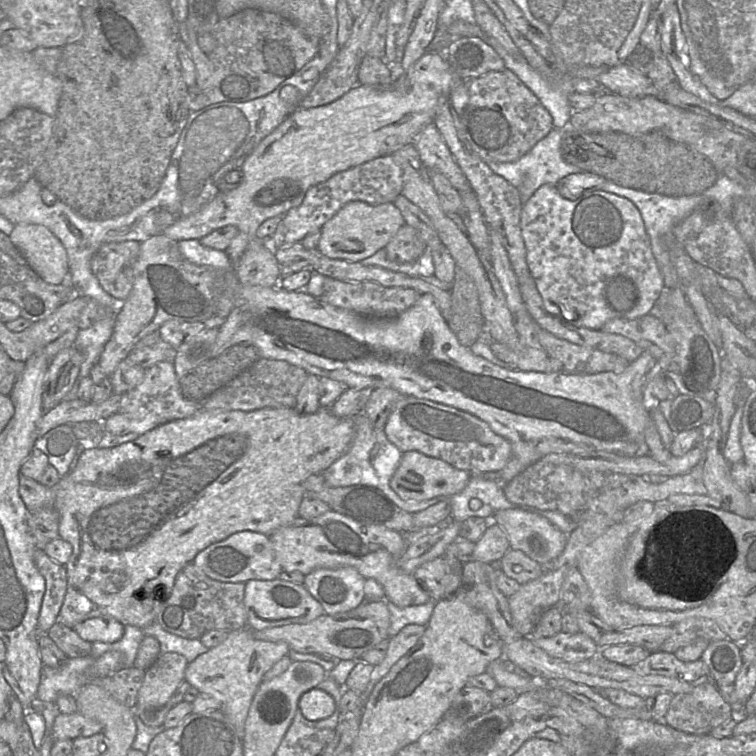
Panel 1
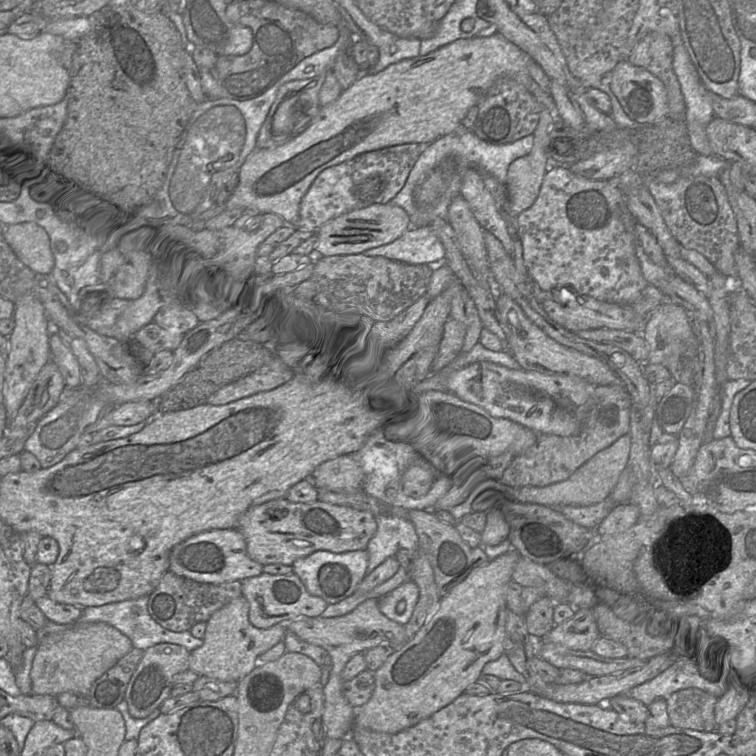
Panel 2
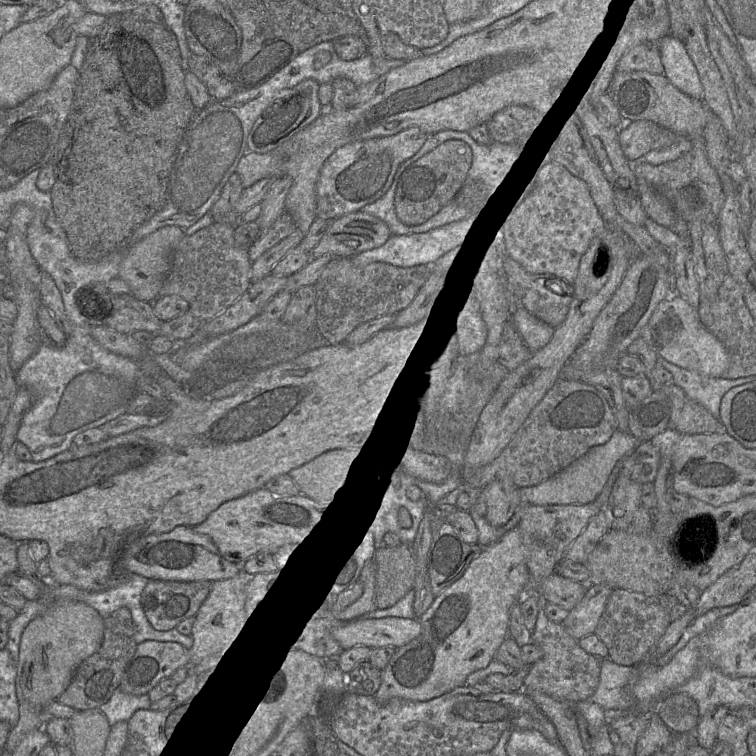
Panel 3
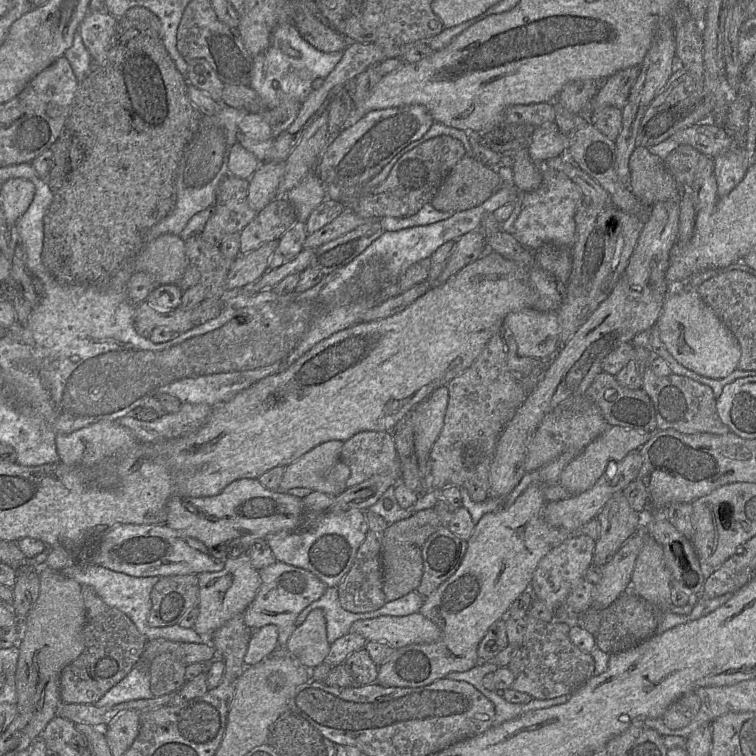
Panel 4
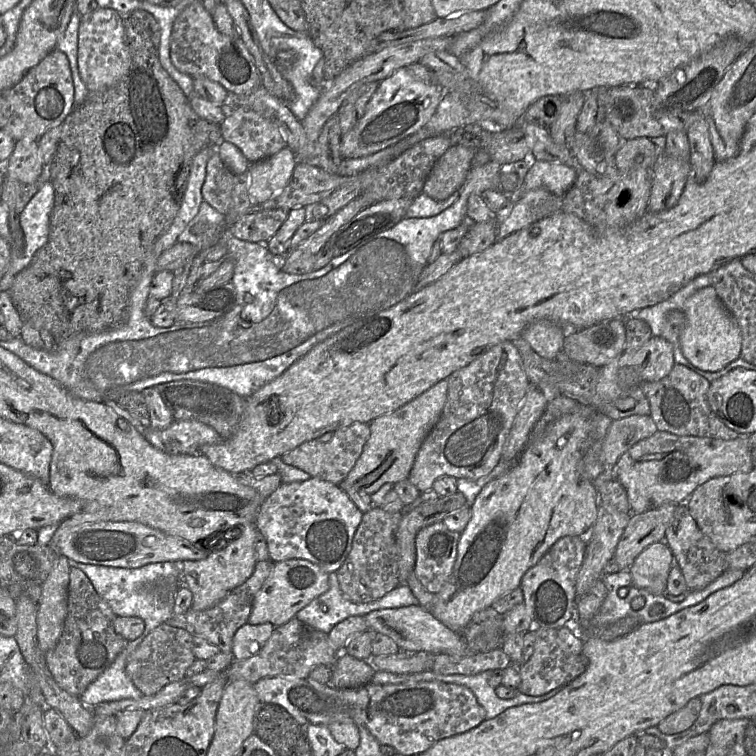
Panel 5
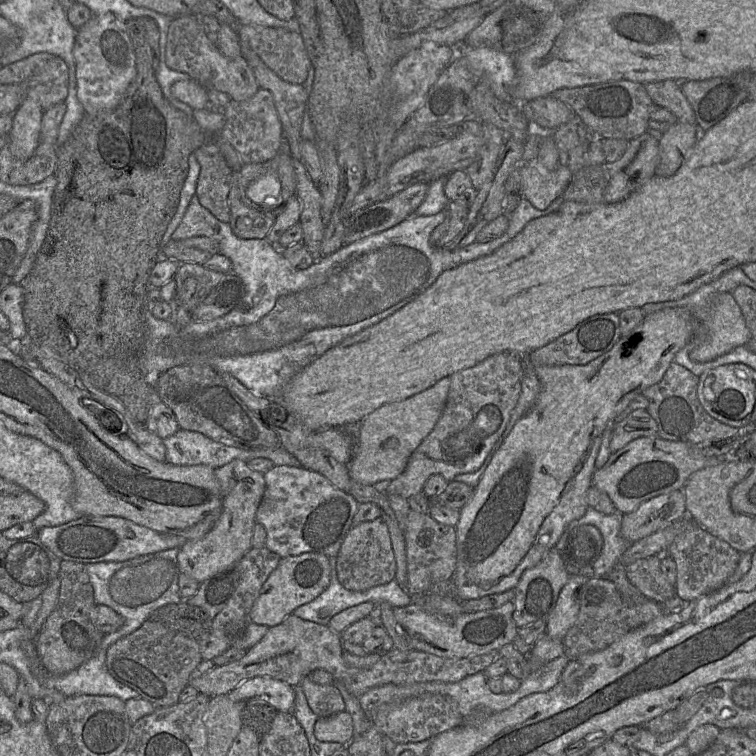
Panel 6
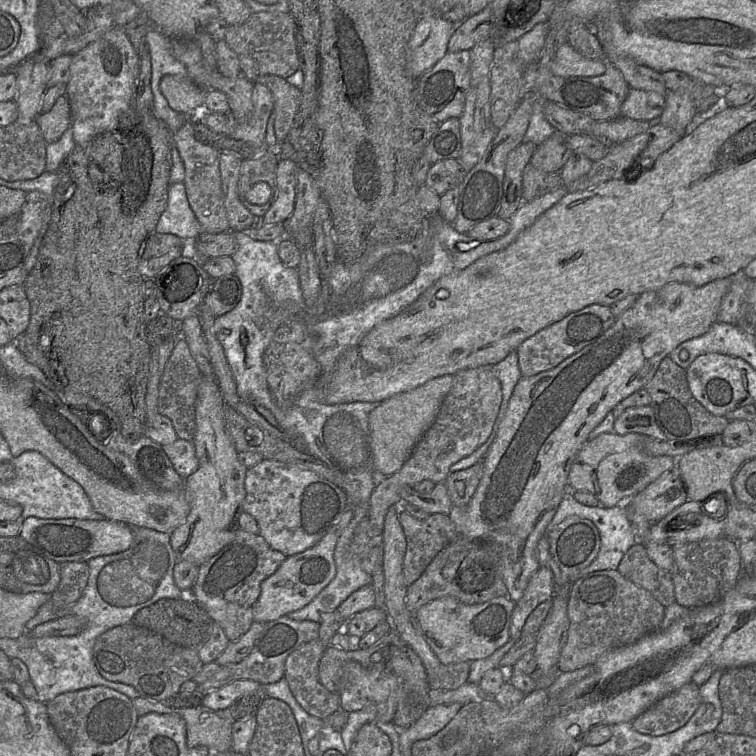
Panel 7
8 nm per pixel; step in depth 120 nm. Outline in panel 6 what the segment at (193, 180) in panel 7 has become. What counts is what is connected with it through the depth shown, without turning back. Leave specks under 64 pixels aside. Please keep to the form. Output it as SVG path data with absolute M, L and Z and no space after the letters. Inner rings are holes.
M214 141L203 144L193 155L200 164L195 196L219 221L230 222L227 199L234 171L227 165Z

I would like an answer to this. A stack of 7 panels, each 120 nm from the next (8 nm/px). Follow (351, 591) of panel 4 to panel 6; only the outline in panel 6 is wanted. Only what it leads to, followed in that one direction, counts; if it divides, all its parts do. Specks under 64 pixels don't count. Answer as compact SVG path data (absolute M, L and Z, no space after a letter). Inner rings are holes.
M379 517L353 525L340 547L336 566L338 581L351 591L366 591L395 580L396 559L385 521Z

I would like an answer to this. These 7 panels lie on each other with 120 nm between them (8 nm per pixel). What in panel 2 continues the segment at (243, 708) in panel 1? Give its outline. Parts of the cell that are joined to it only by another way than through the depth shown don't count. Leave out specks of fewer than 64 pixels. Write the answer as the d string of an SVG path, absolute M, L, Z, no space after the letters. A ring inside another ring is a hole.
M240 596L217 610L206 622L201 647L190 652L189 669L198 676L207 676L220 681L237 683L257 666L257 658L283 641L286 629L276 624L267 629L254 627L248 618L249 605Z

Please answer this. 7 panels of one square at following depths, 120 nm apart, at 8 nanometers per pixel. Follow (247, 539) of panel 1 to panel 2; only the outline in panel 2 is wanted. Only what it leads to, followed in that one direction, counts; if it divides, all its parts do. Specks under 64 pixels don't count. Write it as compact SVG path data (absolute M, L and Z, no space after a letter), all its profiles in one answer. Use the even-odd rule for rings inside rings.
M213 529L189 537L175 545L169 557L169 571L200 583L220 584L229 581L240 581L259 576L263 573L263 565L252 560L246 548L246 540L238 529Z

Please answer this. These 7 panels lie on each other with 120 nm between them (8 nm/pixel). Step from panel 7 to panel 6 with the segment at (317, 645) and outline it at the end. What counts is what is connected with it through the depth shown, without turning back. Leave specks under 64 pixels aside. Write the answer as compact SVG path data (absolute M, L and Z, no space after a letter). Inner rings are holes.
M308 675L302 679L299 686L305 694L308 705L319 718L345 710L343 697L339 689L333 684L316 684Z

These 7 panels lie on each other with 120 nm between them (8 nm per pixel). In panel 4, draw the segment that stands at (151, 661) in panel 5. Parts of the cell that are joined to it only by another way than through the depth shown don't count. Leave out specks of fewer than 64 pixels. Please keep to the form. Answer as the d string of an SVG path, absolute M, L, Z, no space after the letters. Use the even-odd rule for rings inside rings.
M164 653L149 665L150 689L155 697L177 692L187 682L186 665Z

